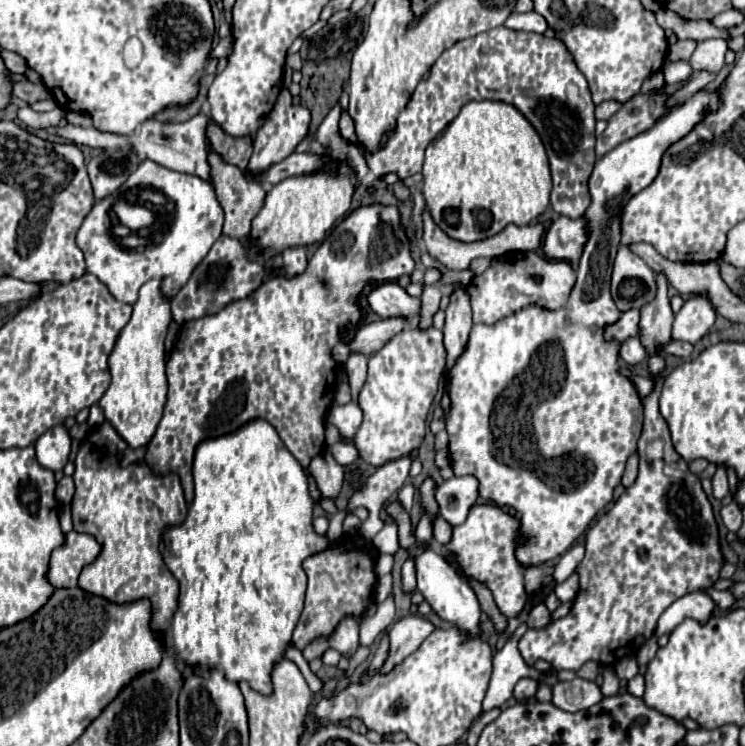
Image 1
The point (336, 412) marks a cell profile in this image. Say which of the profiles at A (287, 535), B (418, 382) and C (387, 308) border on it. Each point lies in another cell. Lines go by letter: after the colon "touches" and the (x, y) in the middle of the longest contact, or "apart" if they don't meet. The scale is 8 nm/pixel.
A: apart
B: touches (362, 417)
C: apart

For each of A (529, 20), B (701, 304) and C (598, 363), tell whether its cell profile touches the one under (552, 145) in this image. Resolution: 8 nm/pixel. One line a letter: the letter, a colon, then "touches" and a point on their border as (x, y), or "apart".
A: touches (522, 30)
B: apart
C: touches (588, 189)

